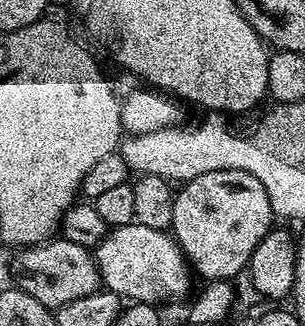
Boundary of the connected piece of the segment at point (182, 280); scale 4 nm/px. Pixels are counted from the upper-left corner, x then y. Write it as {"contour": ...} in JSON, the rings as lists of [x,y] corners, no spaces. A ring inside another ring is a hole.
{"contour":[[[132,221],[127,226],[113,227],[93,247],[92,253],[102,286],[116,292],[123,300],[163,304],[166,300],[184,297],[190,290],[192,271],[182,249],[167,231],[144,228],[144,224]]]}

